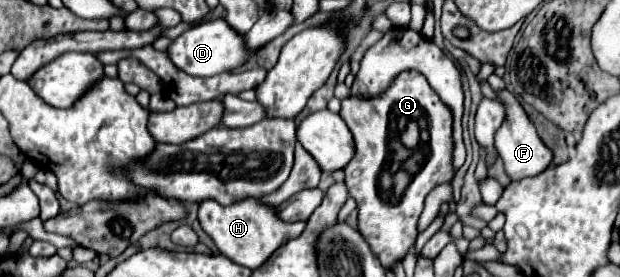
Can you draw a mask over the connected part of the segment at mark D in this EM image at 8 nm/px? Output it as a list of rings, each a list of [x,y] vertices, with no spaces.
[[[215,19],[213,23],[201,23],[183,31],[177,39],[173,39],[167,47],[167,55],[177,69],[195,75],[195,77],[213,77],[223,71],[233,71],[243,65],[249,53],[243,51],[243,37],[239,37],[223,19]]]

